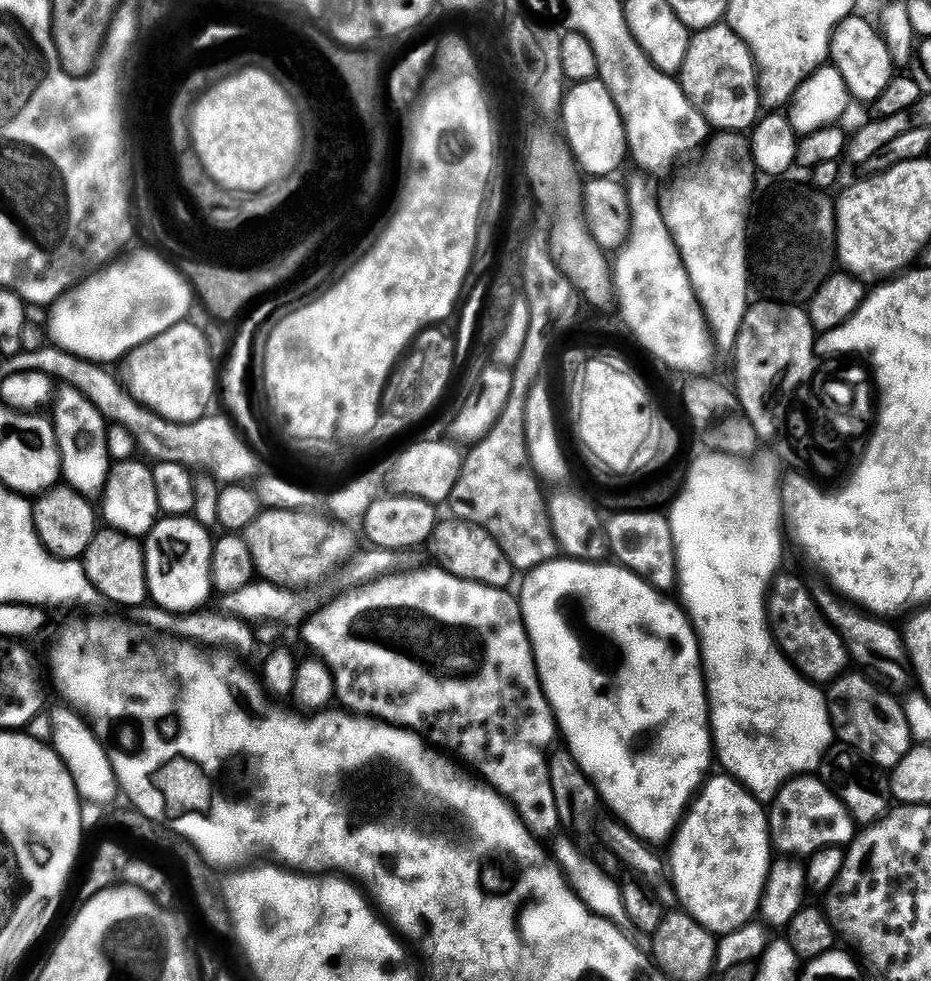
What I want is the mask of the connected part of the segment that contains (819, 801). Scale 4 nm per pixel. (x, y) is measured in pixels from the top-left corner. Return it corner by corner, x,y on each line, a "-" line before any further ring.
812,774
792,777
770,804
772,843
779,853
794,858
811,858
823,848
847,846
857,831
857,821
852,819
847,806
821,777

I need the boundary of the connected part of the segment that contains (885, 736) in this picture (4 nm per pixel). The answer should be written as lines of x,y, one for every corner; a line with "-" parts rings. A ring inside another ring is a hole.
852,675
840,676
826,688
833,733
841,745
859,752
877,769
891,770
914,746
910,726
907,724
905,705
896,701
899,699
893,693
879,688
867,675

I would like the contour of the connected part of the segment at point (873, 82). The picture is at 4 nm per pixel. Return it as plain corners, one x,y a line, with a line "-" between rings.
860,14
847,16
830,37
830,60
842,74
853,101
861,100
868,106
875,105
893,87
892,71
894,65
885,37
879,36
875,28

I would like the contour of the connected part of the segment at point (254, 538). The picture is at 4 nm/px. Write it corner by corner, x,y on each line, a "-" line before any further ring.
269,508
261,511
246,529
246,539
250,546
250,554
256,563
256,570
261,581
274,584
279,589
299,590
311,584
320,584
335,568
340,568
356,552
356,536
347,528
347,523
333,518
331,515
319,516
309,510
294,508

